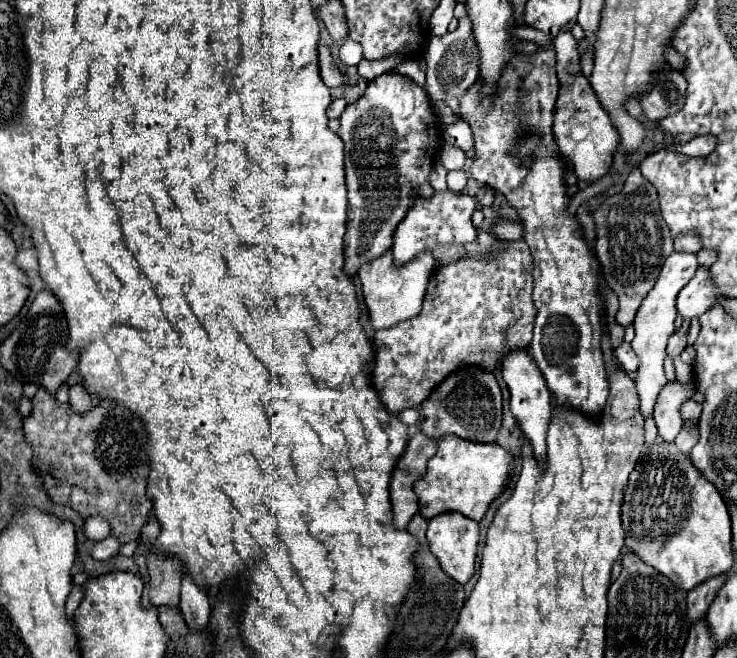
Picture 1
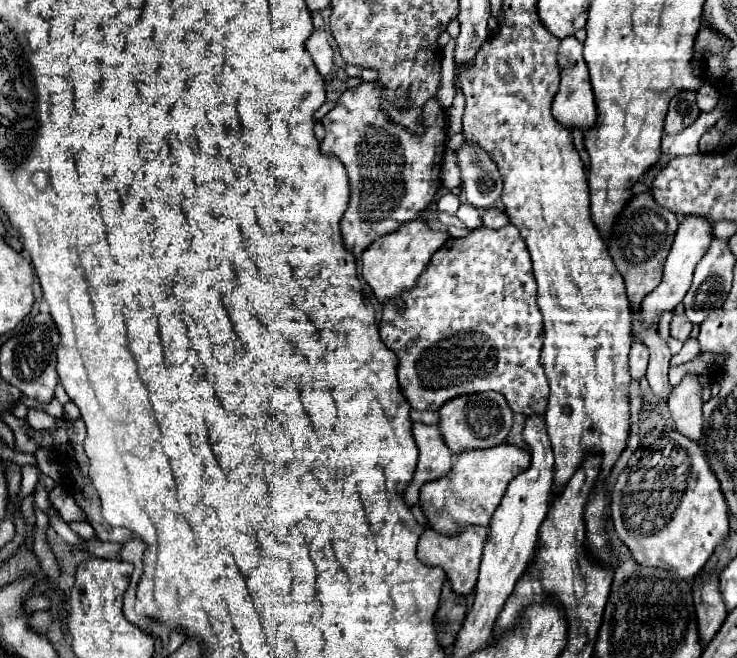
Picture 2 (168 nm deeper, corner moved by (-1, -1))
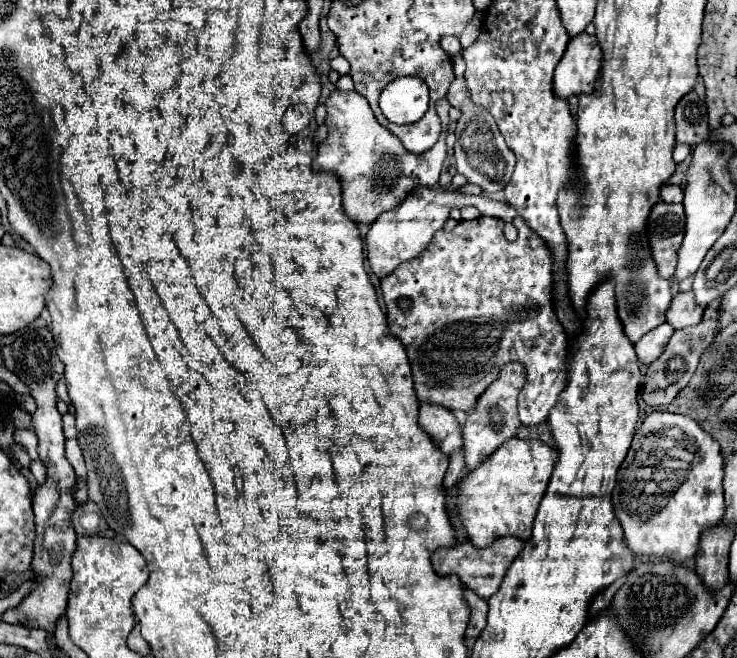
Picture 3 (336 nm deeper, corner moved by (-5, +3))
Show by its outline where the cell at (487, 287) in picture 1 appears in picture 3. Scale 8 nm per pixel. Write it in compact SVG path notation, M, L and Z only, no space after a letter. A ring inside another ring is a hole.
M480 215L472 221L458 221L452 231L440 229L432 239L432 245L428 245L416 261L398 265L394 273L380 279L380 287L386 303L388 327L402 341L408 353L420 401L472 413L478 397L498 377L500 367L510 361L520 361L528 373L526 385L518 395L520 421L522 425L540 425L548 419L548 411L564 389L568 335L556 317L552 301L552 253L548 253L548 245L544 245L528 225L524 225L522 217L514 217L512 223L518 229L518 239L514 243L506 241L502 233L504 221L498 217ZM400 297L410 301L406 311L398 305Z

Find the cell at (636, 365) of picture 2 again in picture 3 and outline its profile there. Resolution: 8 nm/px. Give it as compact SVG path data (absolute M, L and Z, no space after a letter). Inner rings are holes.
M668 323L658 325L656 329L652 329L652 333L646 333L646 335L634 345L640 363L650 365L654 359L658 359L658 357L662 355L662 351L664 351L668 339L672 337L672 333L674 333L674 329L672 329Z

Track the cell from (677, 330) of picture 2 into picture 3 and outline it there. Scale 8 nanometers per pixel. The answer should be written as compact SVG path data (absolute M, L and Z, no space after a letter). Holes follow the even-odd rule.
M692 291L678 293L674 295L668 313L666 313L666 323L670 323L674 329L682 329L688 325L698 325L704 315L704 305L696 305Z

